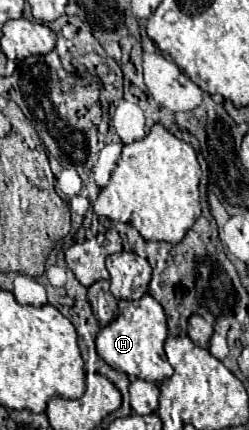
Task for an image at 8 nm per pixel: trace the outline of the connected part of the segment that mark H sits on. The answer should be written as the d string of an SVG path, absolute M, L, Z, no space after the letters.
M145 294L139 300L131 300L131 302L119 300L117 318L105 328L101 328L95 342L97 342L97 354L111 368L125 372L129 378L141 378L141 380L159 384L173 374L173 368L167 362L167 356L163 352L165 338L167 338L165 312L155 298Z

